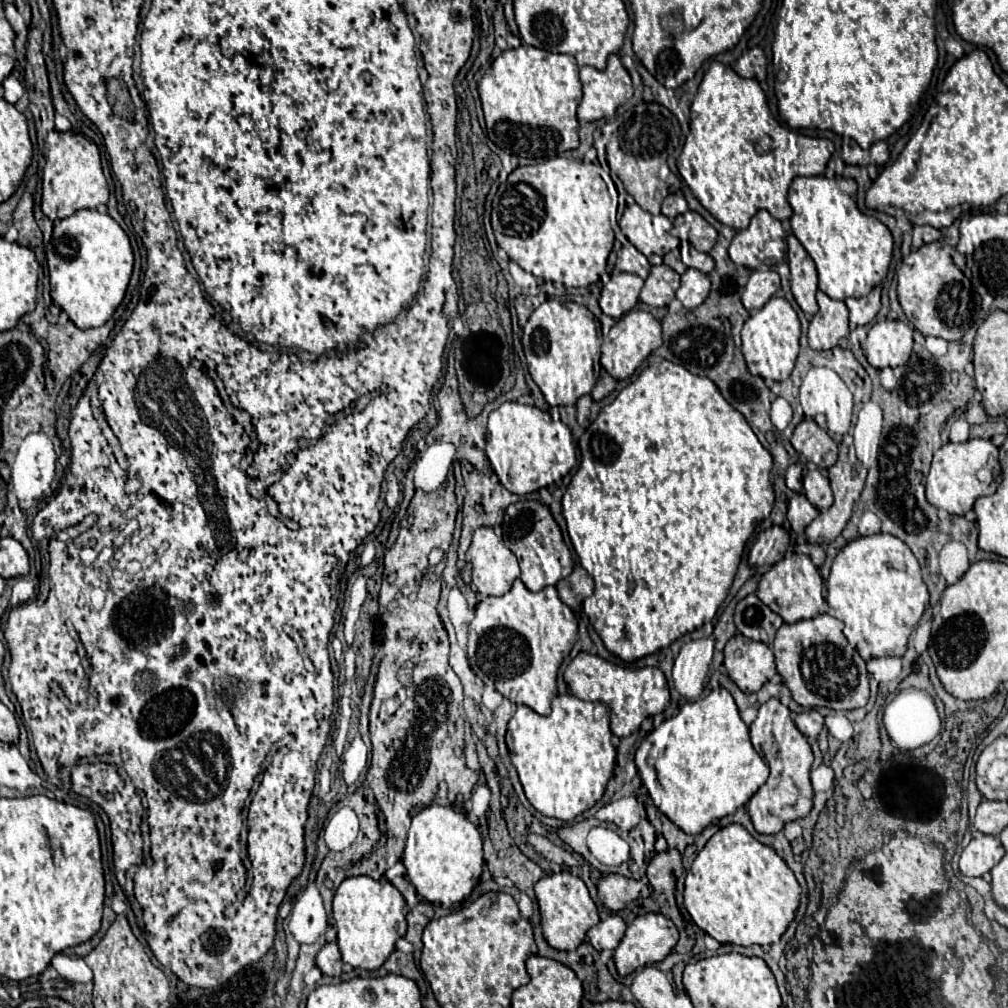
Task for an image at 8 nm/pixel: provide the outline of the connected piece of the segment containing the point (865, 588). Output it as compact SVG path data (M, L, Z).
M879 533L879 535L869 535L869 537L857 537L849 541L833 559L831 565L831 575L826 581L827 605L829 605L829 615L845 623L845 637L851 647L859 651L859 655L869 661L875 657L901 657L907 651L907 641L921 619L927 603L929 603L929 593L927 585L921 579L921 569L911 553L911 549L899 541L893 535Z

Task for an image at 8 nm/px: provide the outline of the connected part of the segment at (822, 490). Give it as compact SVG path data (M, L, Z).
M811 469L811 471L805 475L803 487L805 487L805 497L809 499L809 503L811 503L815 509L825 511L825 509L831 507L833 495L831 495L829 479L827 479L825 475L821 475L819 469Z

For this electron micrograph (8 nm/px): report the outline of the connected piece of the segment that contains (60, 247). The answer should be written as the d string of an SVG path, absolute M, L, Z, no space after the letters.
M77 211L67 219L55 221L53 239L47 247L51 277L51 299L61 307L79 329L101 327L111 319L125 297L133 271L134 254L129 237L107 213Z

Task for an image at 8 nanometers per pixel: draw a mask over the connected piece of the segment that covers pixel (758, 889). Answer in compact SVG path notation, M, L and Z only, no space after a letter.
M731 823L719 829L707 841L703 851L695 857L693 865L686 872L683 905L689 911L691 919L697 923L697 927L709 933L719 943L749 947L749 945L779 943L781 935L787 931L789 923L795 919L795 913L799 907L799 895L801 895L801 887L793 871L787 867L787 863L771 847L751 837L743 825Z

